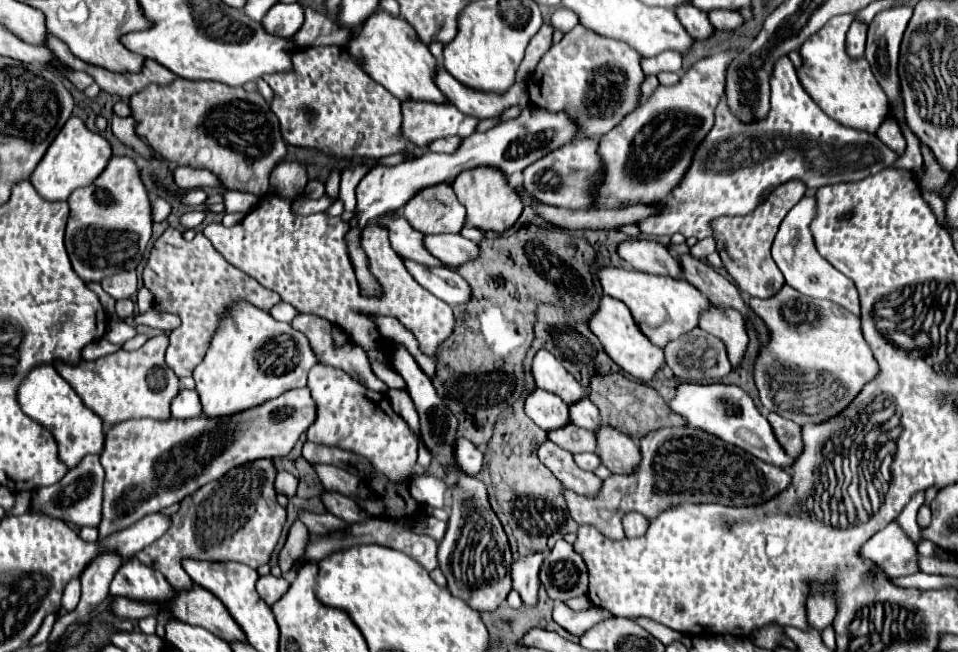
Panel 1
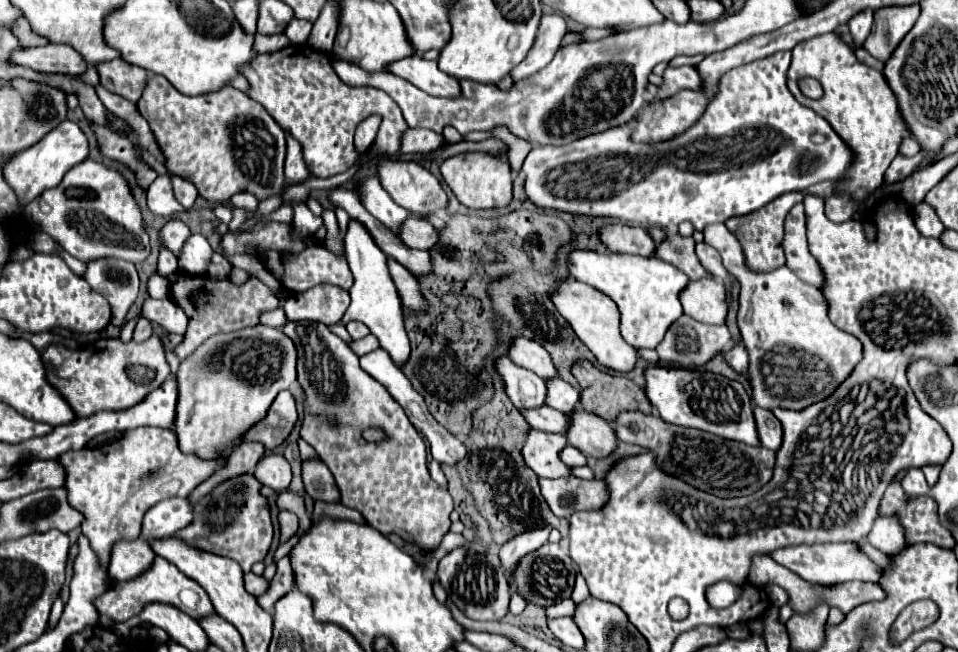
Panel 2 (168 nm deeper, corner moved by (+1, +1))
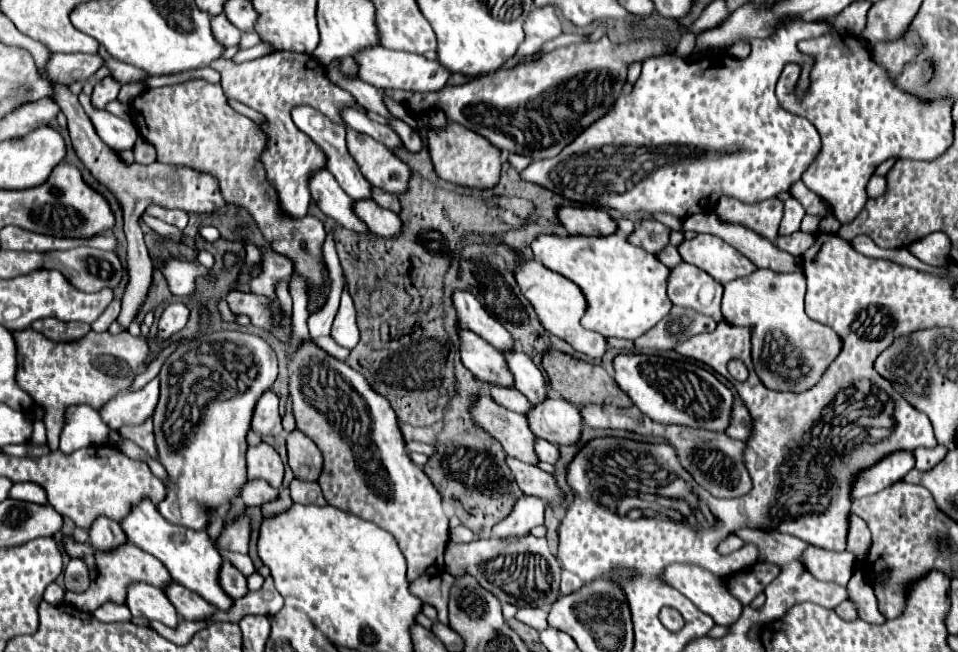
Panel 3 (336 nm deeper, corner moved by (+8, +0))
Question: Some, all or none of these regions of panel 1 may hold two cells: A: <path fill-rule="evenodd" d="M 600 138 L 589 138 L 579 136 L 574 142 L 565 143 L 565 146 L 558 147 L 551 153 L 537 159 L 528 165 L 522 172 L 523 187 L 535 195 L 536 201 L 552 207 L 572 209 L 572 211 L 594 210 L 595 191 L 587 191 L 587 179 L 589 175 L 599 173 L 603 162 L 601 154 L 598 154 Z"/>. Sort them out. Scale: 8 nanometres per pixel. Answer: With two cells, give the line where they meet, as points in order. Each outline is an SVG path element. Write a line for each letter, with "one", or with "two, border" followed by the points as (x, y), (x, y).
A: one

